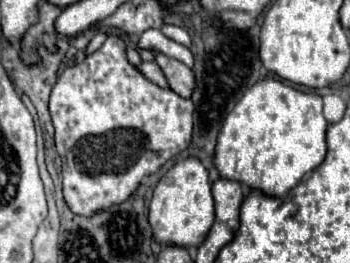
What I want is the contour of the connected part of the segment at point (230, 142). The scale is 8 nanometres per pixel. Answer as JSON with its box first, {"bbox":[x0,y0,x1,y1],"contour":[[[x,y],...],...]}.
{"bbox":[213,78,327,196],"contour":[[[275,78],[257,82],[227,114],[217,136],[213,166],[221,178],[267,192],[267,196],[285,196],[327,154],[327,120],[321,108],[323,102],[317,94],[299,92]]]}

